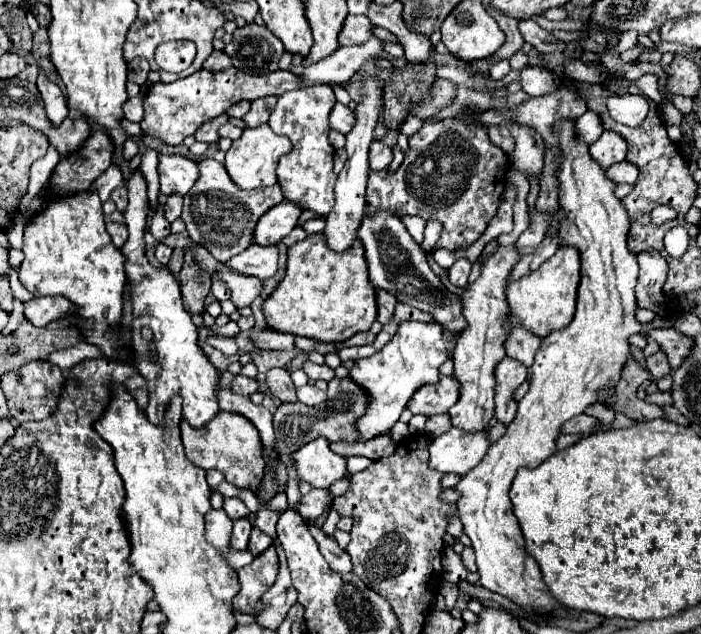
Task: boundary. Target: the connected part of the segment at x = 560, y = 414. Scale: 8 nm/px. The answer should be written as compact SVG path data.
M559 119L551 127L551 133L557 137L559 149L555 157L559 205L563 211L563 219L559 221L559 247L577 247L581 257L577 313L565 329L543 339L531 367L531 389L519 401L515 419L483 463L463 475L455 491L461 495L457 505L459 519L465 527L463 531L471 539L477 555L479 583L493 593L513 599L525 611L569 617L547 591L535 559L523 549L523 535L509 499L515 471L519 465L537 467L551 457L557 451L557 437L561 435L563 423L581 415L589 405L601 403L601 389L617 387L631 357L629 337L633 333L672 327L675 319L663 312L651 323L641 324L635 319L635 277L639 265L627 245L631 219L623 201L615 197L617 183L611 181L607 171L591 157L589 143L577 137L575 119Z

